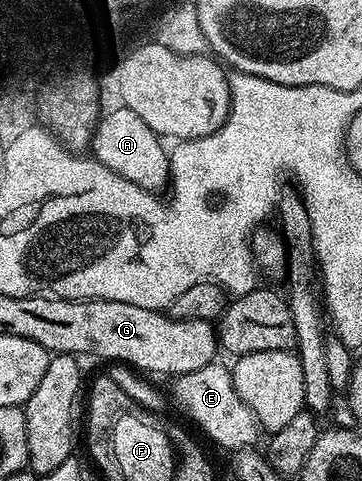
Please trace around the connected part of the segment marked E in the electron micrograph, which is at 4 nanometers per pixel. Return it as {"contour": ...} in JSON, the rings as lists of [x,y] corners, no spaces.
{"contour":[[[211,363],[207,367],[199,367],[199,371],[184,373],[178,377],[173,377],[173,389],[171,388],[171,397],[174,402],[185,408],[185,413],[218,445],[221,449],[233,449],[240,451],[242,449],[253,449],[256,441],[263,436],[263,430],[259,419],[239,399],[239,391],[235,391],[233,382],[233,370],[228,364],[217,365]]]}

